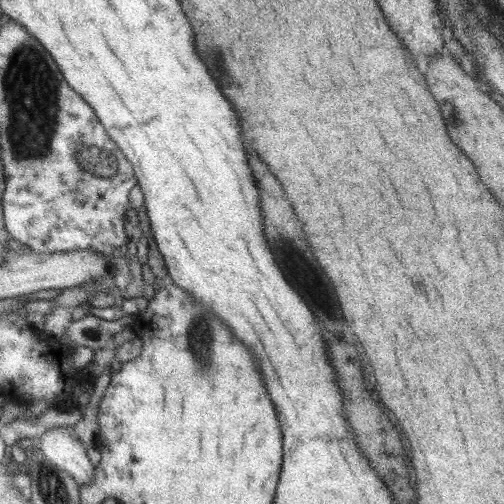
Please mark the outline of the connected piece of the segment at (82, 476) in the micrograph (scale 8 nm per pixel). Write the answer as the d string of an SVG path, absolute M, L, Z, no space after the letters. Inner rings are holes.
M54 427L49 429L45 434L39 438L37 444L39 450L56 466L60 471L66 472L72 479L74 479L80 487L83 484L89 484L92 477L94 477L94 464L90 462L87 454L87 449L82 445L78 437L70 433L70 428Z

